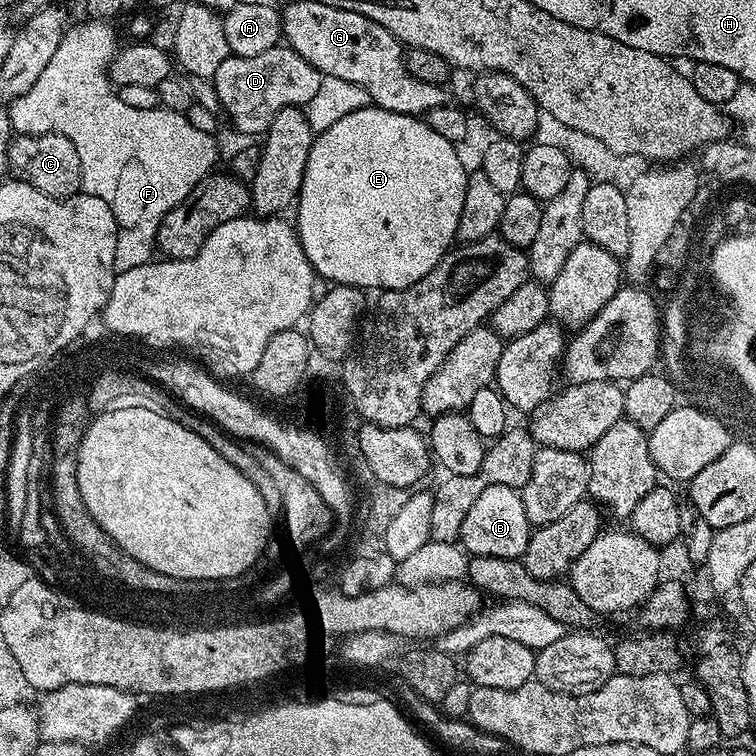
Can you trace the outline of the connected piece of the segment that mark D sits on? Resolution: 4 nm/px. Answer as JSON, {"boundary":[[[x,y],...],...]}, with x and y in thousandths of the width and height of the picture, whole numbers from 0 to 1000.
{"boundary":[[[366,61],[336,77],[304,73],[298,77],[283,102],[295,152],[307,157],[307,164],[323,183],[339,183],[353,175],[370,146],[380,142],[406,140],[421,120],[423,95],[386,63]]]}

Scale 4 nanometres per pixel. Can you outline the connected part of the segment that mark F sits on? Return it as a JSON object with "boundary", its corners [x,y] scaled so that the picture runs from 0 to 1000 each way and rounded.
{"boundary":[[[116,24],[112,32],[101,32],[86,41],[82,56],[77,61],[77,66],[71,66],[71,77],[66,77],[66,82],[61,86],[61,93],[56,93],[56,98],[50,102],[50,108],[45,108],[45,114],[40,114],[40,119],[34,119],[34,124],[29,124],[24,134],[26,142],[26,153],[24,151],[16,153],[16,168],[22,176],[33,180],[60,180],[67,175],[82,177],[87,183],[93,183],[93,188],[98,188],[98,198],[103,198],[103,204],[108,209],[108,249],[115,258],[135,262],[135,267],[140,267],[140,272],[146,272],[146,278],[153,290],[153,300],[159,308],[153,319],[153,329],[151,331],[151,352],[155,361],[167,357],[177,357],[177,352],[188,352],[197,348],[202,343],[201,333],[208,332],[206,311],[212,303],[214,288],[220,288],[220,283],[225,283],[225,278],[230,278],[230,272],[235,272],[239,267],[253,257],[257,246],[262,246],[262,241],[267,241],[267,235],[272,235],[284,222],[286,217],[286,185],[275,175],[269,175],[259,164],[253,164],[250,156],[242,148],[233,148],[229,143],[200,143],[198,146],[181,146],[179,140],[167,140],[167,135],[161,135],[161,130],[151,120],[149,112],[143,103],[143,86],[149,74],[156,67],[156,57],[148,45],[147,30],[139,29],[132,24]]]}

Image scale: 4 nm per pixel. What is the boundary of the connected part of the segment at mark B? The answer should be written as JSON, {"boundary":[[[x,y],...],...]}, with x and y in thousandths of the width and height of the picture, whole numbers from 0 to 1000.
{"boundary":[[[646,642],[627,664],[612,673],[614,684],[608,688],[608,712],[614,730],[626,735],[647,735],[648,738],[675,738],[687,741],[693,734],[701,708],[701,694],[697,688],[697,672],[692,669],[689,652],[681,646],[664,642]]]}

